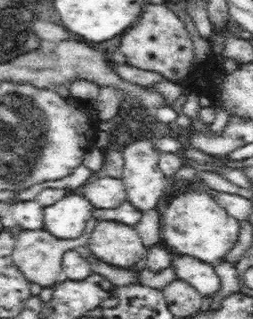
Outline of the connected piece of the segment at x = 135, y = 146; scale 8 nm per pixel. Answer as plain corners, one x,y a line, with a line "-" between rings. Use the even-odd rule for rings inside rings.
142,134
140,140
127,142
123,152
122,182
127,202
142,214
161,204
167,176
158,162
158,152
152,148
152,134

